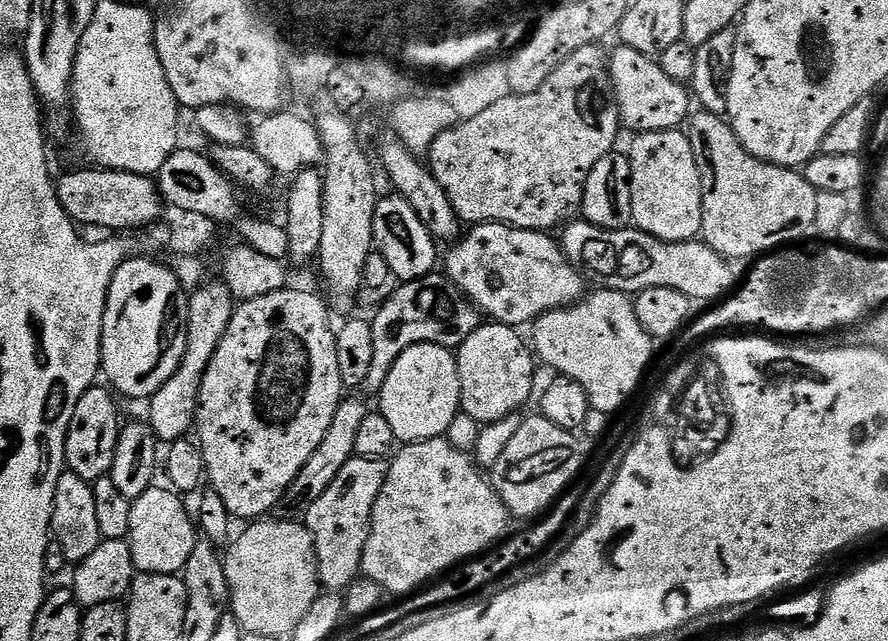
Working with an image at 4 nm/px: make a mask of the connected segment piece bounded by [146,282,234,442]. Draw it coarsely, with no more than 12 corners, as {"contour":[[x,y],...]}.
{"contour":[[205,282],[188,296],[188,341],[150,398],[157,441],[193,431],[200,387],[230,326],[232,291]]}

